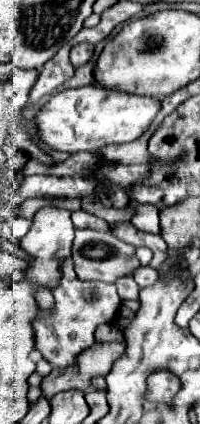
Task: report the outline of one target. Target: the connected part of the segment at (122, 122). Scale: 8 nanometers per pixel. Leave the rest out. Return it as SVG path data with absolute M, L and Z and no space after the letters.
M92 81L88 85L65 89L61 93L58 87L37 113L37 125L41 131L41 139L53 149L67 153L99 151L109 143L127 143L141 137L159 113L159 109L159 97L119 93L119 89L103 89Z

